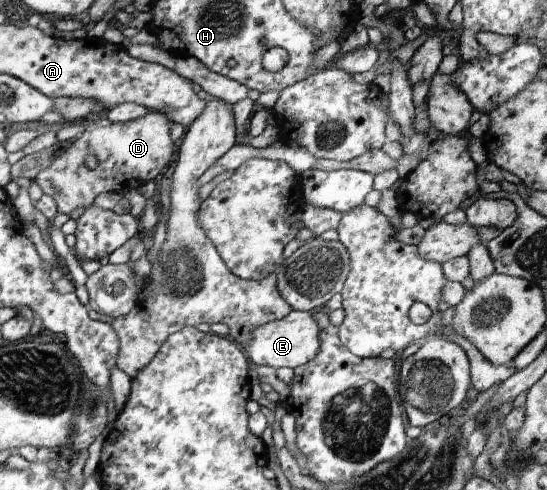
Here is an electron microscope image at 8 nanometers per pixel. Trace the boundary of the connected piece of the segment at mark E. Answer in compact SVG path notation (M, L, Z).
M293 310L284 319L262 324L252 333L252 339L245 345L247 357L253 365L297 368L314 360L321 351L321 327L313 315L314 311Z

